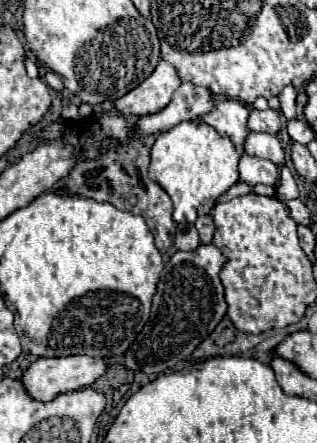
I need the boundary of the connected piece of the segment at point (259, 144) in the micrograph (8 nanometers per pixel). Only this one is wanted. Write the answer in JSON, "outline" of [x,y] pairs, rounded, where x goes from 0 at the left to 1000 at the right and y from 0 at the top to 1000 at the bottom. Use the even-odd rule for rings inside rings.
{"outline":[[[782,300],[776,323],[770,323],[770,341],[782,350],[852,359],[871,372],[902,368],[902,341],[890,336],[883,314],[852,300]]]}

